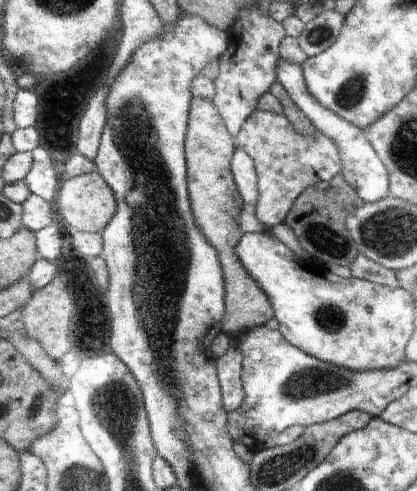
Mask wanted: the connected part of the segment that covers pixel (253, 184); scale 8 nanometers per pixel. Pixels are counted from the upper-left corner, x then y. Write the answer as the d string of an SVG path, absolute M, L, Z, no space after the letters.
M236 146L230 162L230 169L235 181L235 186L245 204L256 204L259 193L257 192L257 174L253 168L251 156Z

